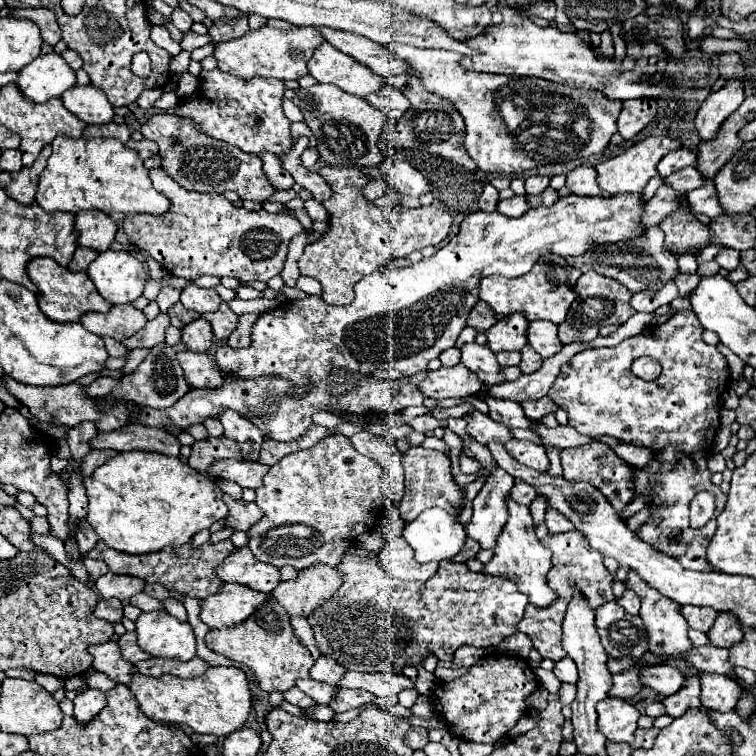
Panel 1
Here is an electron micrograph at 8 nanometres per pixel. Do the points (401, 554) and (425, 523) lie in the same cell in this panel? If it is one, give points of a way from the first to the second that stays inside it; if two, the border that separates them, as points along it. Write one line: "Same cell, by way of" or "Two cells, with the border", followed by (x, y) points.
Two cells, with the border (401, 536), (406, 541), (406, 544), (409, 544), (409, 547), (413, 549), (415, 559), (419, 563), (439, 563)

